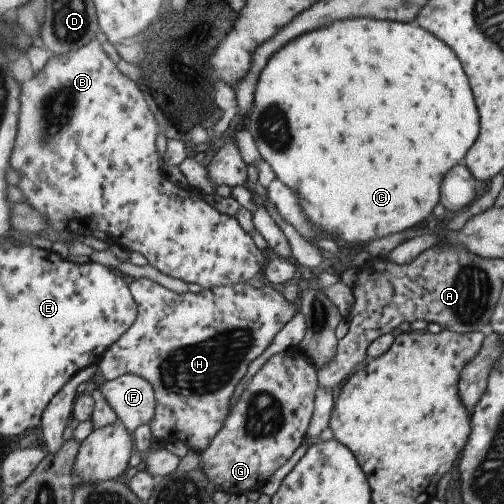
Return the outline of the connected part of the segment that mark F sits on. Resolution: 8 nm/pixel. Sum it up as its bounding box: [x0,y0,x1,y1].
[91,373,157,434]

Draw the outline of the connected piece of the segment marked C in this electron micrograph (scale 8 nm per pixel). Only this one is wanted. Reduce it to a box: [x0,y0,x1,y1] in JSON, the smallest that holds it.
[249,18,480,244]

